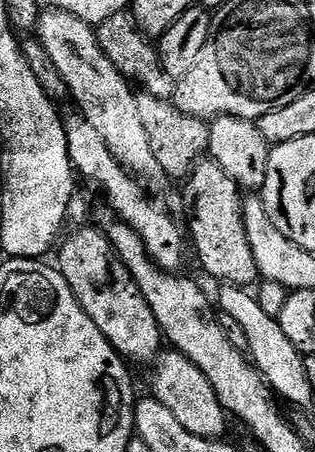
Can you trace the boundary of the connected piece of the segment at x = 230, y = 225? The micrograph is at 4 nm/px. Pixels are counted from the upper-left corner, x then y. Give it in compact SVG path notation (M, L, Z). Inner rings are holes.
M201 160L192 167L192 173L183 183L184 194L189 204L194 206L190 242L196 245L200 266L210 277L217 278L220 284L248 288L252 286L252 281L257 281L258 271L250 240L246 236L242 193L234 179L211 160Z

